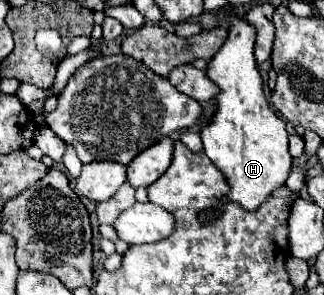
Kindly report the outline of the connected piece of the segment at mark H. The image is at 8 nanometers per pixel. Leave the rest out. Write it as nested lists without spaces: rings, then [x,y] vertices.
[[[229,18],[229,36],[221,50],[207,62],[207,78],[219,88],[219,94],[215,96],[215,114],[207,126],[201,130],[203,150],[211,158],[211,162],[227,176],[229,180],[229,194],[233,200],[237,200],[245,210],[257,210],[267,196],[285,184],[289,170],[291,170],[291,154],[289,154],[289,140],[285,130],[285,120],[275,116],[275,112],[269,108],[265,94],[263,94],[263,80],[257,70],[257,62],[253,56],[253,44],[255,44],[255,28],[243,20],[243,18]]]

